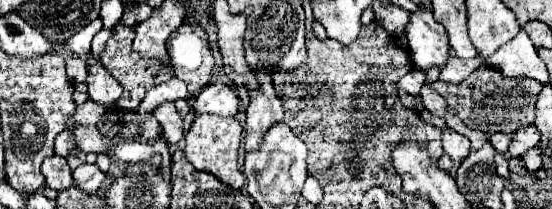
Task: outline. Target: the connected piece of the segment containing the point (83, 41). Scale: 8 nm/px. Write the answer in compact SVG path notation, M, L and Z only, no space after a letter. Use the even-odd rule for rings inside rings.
M96 18L96 20L92 20L86 28L82 28L78 34L74 34L64 46L56 46L56 48L58 48L58 50L64 48L66 52L72 52L72 54L84 58L84 56L90 54L90 42L92 42L94 34L100 32L100 28L102 28L102 20Z

